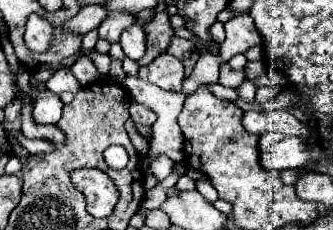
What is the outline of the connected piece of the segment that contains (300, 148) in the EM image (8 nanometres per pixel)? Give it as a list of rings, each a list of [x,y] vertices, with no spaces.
[[[269,131],[260,136],[260,164],[268,172],[282,172],[290,168],[304,166],[314,158],[314,150],[310,150],[302,138],[282,136],[278,132]]]

